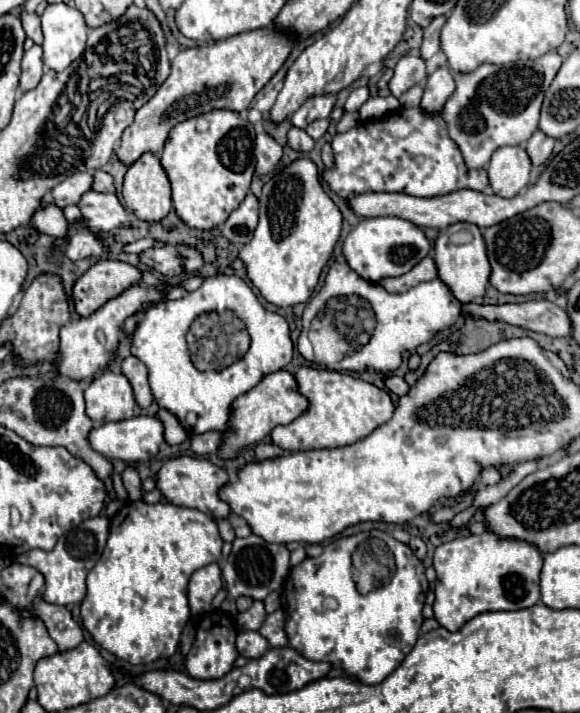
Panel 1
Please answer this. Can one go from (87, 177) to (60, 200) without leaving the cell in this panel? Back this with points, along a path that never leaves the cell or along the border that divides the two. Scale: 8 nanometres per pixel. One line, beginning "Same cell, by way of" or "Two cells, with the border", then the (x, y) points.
Same cell, by way of (71, 191)

